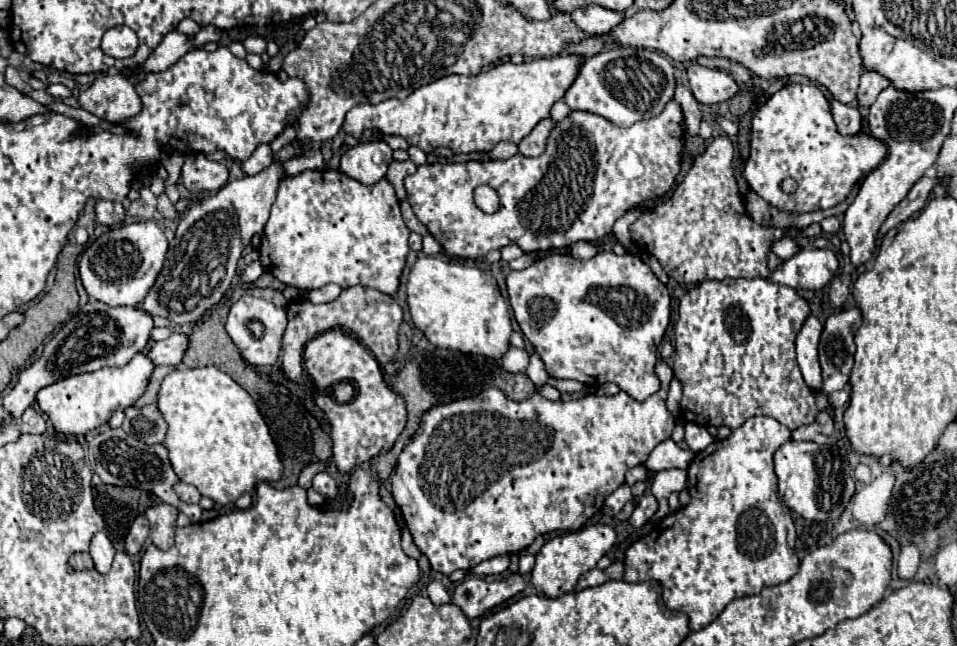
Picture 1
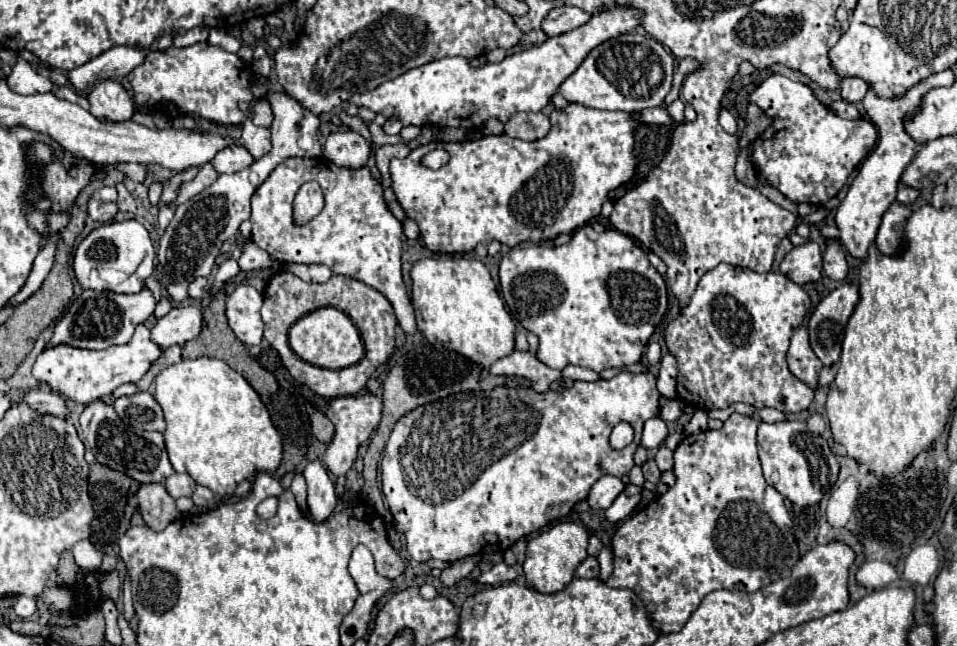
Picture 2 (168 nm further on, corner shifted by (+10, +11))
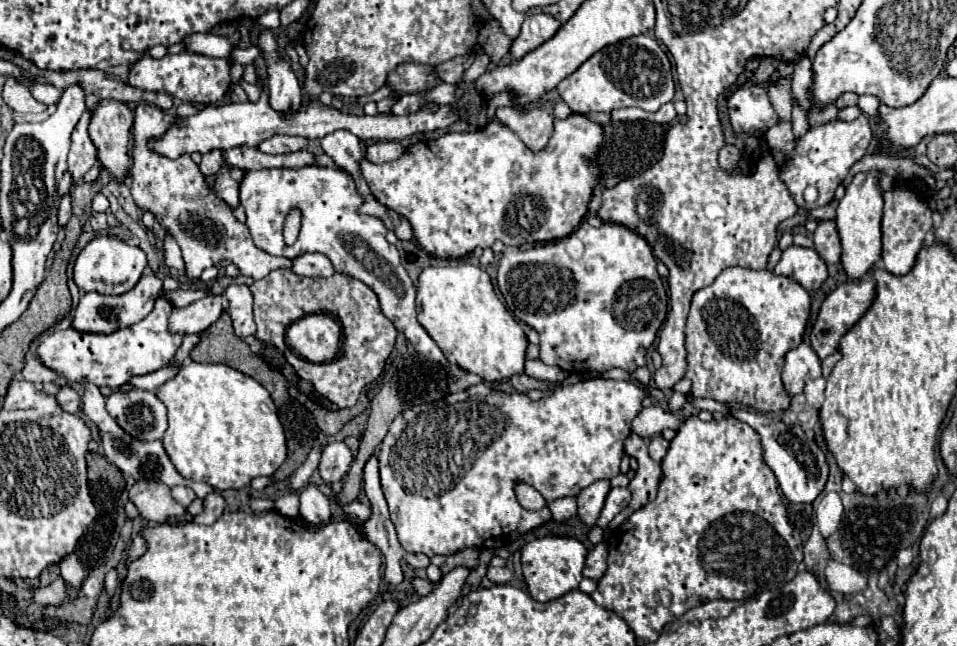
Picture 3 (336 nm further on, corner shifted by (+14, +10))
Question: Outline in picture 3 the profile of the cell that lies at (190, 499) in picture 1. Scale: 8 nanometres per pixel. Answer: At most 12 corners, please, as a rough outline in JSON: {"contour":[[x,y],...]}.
{"contour":[[174,486],[172,498],[184,508],[196,498],[188,486]]}

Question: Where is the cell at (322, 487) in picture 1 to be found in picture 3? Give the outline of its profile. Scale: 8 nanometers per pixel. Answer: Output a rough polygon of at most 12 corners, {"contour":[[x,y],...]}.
{"contour":[[314,484],[300,492],[300,516],[330,522],[330,500]]}

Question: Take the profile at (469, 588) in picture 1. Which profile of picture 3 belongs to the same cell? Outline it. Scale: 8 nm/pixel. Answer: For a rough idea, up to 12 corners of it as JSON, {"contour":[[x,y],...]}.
{"contour":[[490,566],[488,578],[494,584],[506,584],[512,578],[510,568]]}

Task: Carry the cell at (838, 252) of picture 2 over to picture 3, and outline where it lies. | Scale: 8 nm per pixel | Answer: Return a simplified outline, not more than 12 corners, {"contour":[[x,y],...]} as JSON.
{"contour":[[834,220],[818,222],[812,234],[816,252],[828,264],[840,262]]}

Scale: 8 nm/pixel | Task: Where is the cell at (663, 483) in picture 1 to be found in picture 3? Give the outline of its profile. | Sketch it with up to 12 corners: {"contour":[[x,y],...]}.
{"contour":[[654,436],[648,454],[656,462],[666,456],[668,442],[664,436]]}

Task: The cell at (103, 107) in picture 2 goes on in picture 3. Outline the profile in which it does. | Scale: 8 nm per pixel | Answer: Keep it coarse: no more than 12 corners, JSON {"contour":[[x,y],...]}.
{"contour":[[100,100],[90,120],[98,164],[116,182],[128,174],[132,112]]}

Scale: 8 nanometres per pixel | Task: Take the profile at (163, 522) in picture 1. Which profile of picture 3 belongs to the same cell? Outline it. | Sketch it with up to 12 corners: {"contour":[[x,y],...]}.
{"contour":[[138,480],[128,498],[152,522],[186,512],[170,488],[156,480]]}

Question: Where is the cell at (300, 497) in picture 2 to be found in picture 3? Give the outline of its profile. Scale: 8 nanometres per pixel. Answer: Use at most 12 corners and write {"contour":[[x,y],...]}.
{"contour":[[288,492],[274,502],[286,518],[298,518],[298,492]]}

